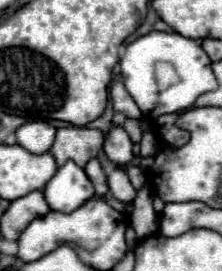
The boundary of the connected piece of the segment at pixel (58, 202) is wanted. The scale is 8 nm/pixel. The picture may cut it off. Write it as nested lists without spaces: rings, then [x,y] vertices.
[[[66,162],[56,170],[44,188],[44,198],[50,210],[72,212],[94,196],[94,186],[86,172],[74,162]]]

